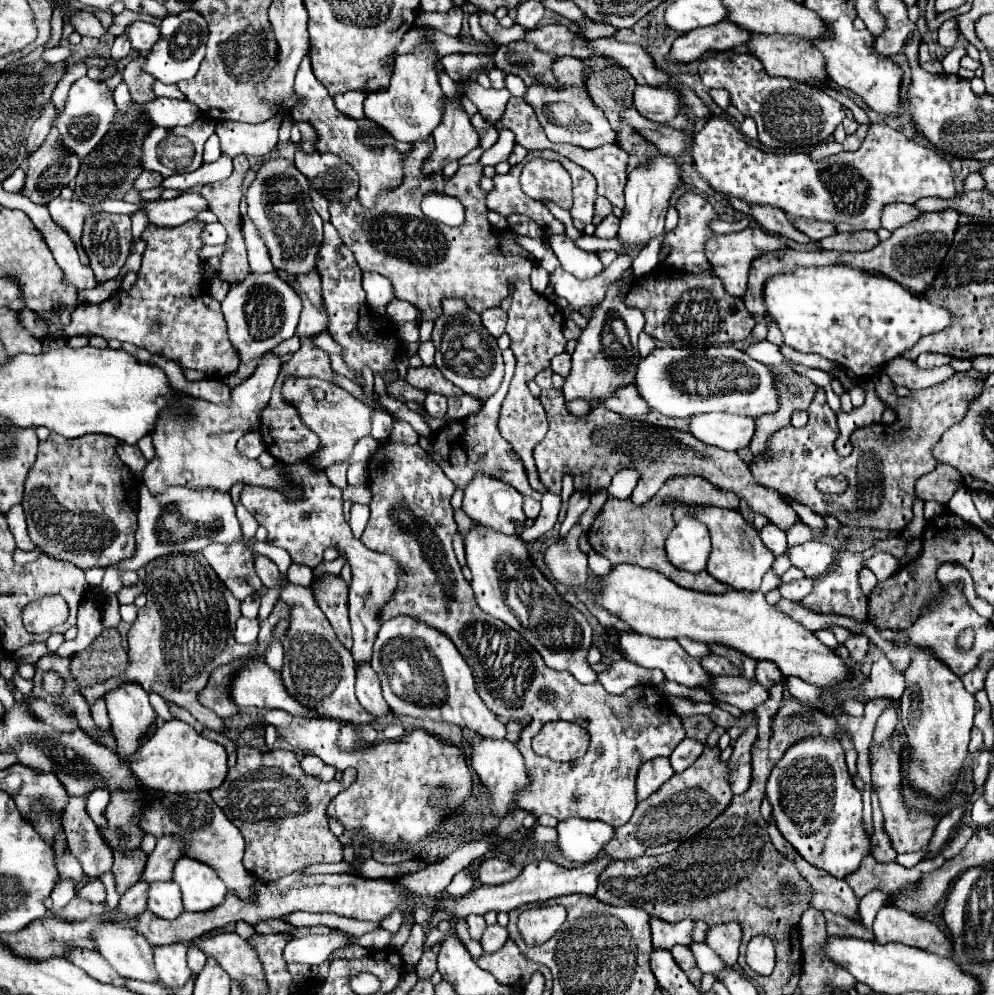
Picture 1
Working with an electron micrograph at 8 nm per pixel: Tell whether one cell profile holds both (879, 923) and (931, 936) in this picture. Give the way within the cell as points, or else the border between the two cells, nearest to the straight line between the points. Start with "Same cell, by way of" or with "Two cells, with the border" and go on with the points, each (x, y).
Same cell, by way of (905, 931)

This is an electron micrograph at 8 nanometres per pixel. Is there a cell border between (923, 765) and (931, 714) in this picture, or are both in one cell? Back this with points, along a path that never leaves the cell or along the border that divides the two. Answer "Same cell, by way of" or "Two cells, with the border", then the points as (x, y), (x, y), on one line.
Same cell, by way of (923, 741)

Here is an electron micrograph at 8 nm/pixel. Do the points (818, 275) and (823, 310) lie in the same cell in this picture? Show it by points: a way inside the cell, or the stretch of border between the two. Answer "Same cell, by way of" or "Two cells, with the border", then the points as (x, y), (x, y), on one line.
Same cell, by way of (824, 293)

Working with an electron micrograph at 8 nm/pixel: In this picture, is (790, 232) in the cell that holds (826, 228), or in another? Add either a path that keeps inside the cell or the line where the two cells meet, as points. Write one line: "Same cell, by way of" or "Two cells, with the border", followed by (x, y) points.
Two cells, with the border (794, 220), (794, 226), (798, 230), (801, 230), (804, 234), (806, 234), (806, 236), (808, 236), (808, 238), (811, 238), (815, 241), (819, 241)

